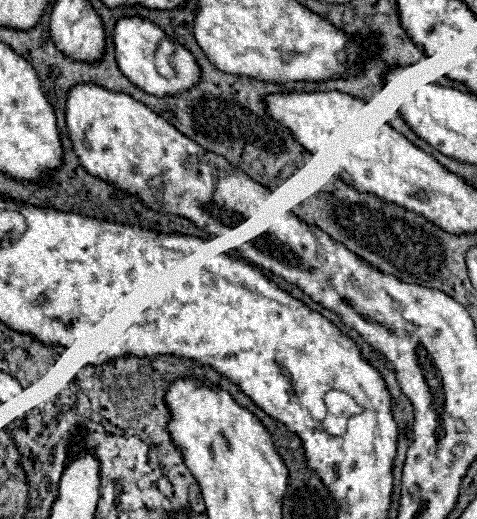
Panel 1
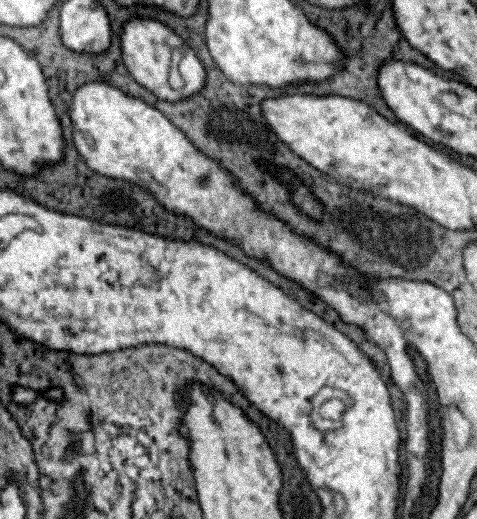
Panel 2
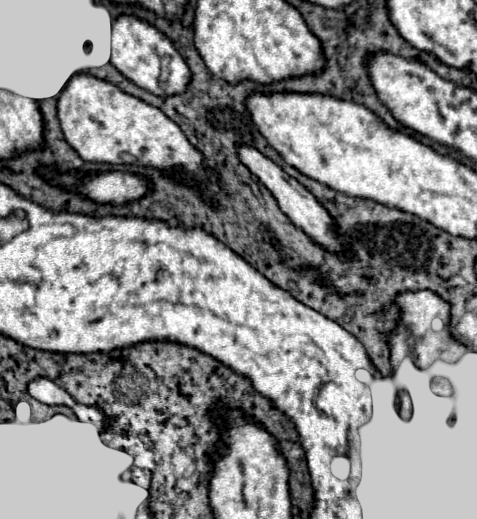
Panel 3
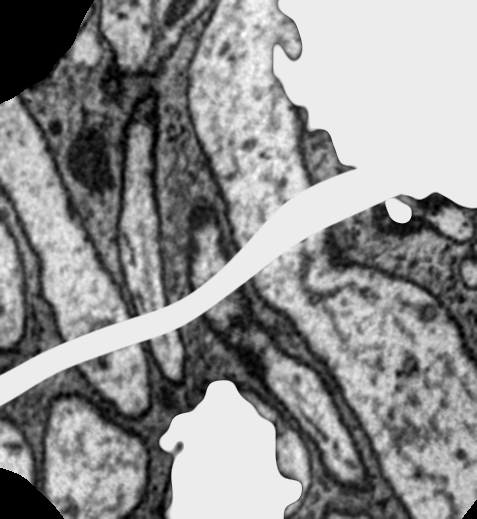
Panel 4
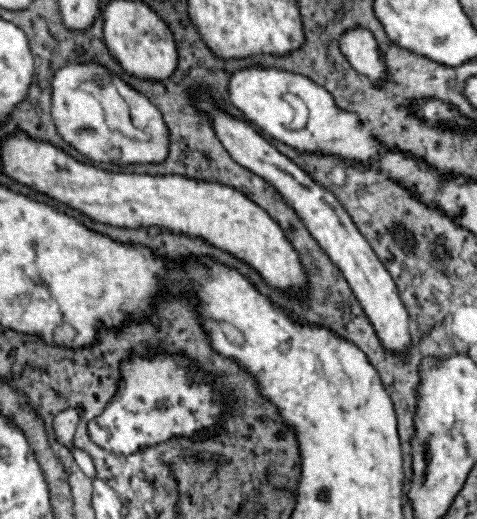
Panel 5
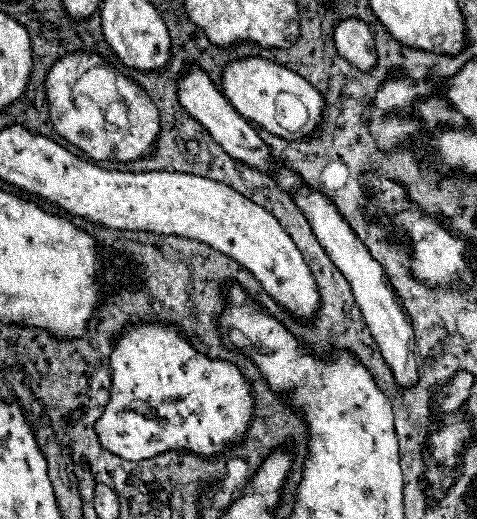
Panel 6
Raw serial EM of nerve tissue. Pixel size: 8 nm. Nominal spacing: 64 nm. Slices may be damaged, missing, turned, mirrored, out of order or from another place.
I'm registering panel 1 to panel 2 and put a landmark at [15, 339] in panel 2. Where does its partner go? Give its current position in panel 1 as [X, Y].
[3, 334]

